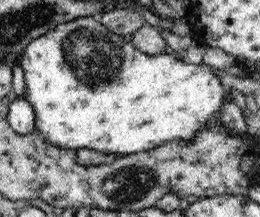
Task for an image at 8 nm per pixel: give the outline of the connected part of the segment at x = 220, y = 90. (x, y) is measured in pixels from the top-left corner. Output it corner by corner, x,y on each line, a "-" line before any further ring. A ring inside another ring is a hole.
89,16
70,20
68,23
61,23
55,29
44,33
29,41
20,54
18,63
24,71
24,82
27,88
23,98
29,100
33,110
35,110
35,127
45,135
45,142
53,144
59,148
81,149
89,148
98,154
111,155
129,155
137,154
143,151
150,151
161,143
171,143
171,141
191,141
195,137
195,133
203,127
213,127
215,119
221,117
224,111
225,101
234,101
235,95
231,88
225,88
221,83
221,78
217,76
217,72
204,62
193,64
179,60
171,54
149,55
139,51
129,40
121,35
111,32
104,27
99,18

